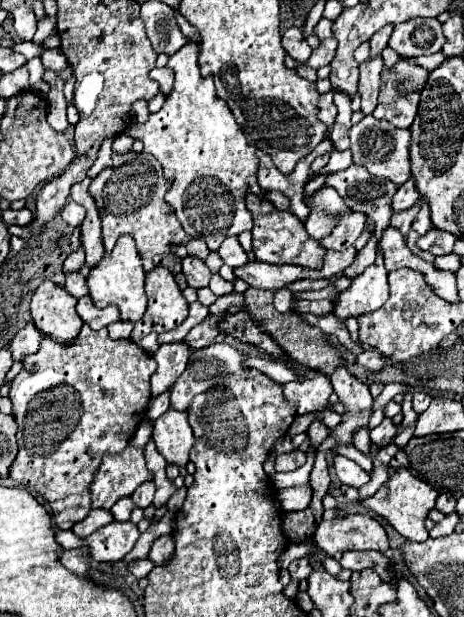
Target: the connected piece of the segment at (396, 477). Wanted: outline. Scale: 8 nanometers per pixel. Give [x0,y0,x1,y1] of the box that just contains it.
[361,468,438,542]

